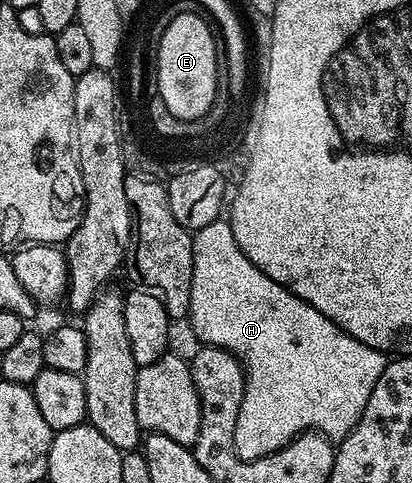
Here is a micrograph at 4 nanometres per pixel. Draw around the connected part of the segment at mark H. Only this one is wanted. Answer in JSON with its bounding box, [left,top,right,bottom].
[186,220,389,462]

